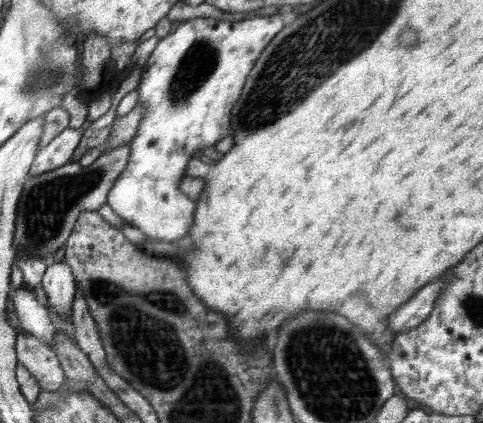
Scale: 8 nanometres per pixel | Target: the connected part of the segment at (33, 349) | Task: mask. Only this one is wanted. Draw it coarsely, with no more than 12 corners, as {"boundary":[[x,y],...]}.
{"boundary":[[16,330],[17,359],[40,389],[66,377],[52,347]]}

